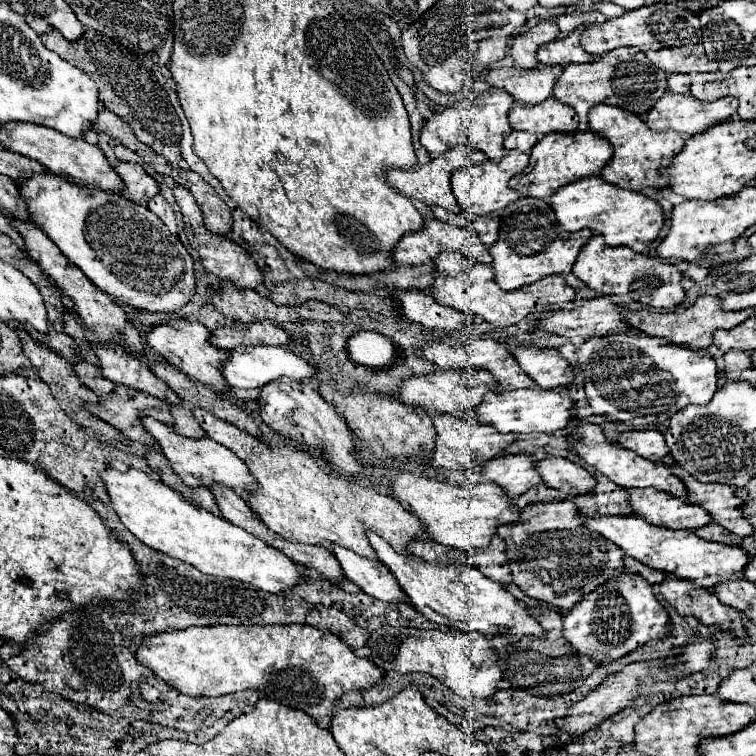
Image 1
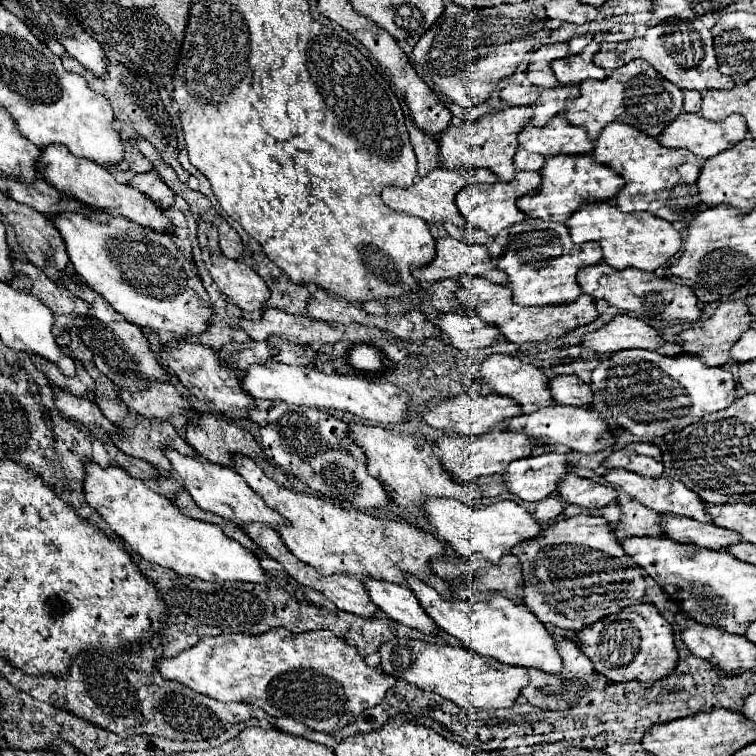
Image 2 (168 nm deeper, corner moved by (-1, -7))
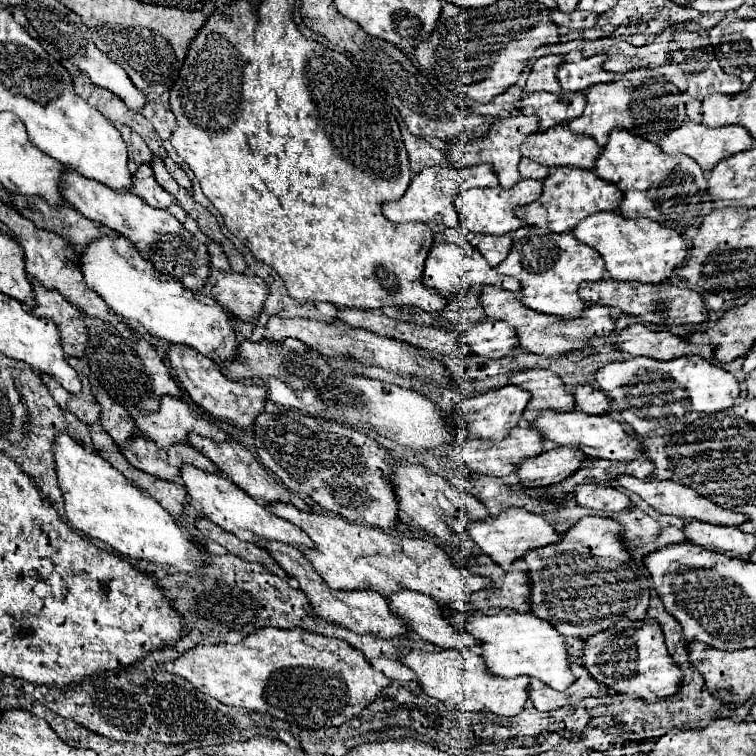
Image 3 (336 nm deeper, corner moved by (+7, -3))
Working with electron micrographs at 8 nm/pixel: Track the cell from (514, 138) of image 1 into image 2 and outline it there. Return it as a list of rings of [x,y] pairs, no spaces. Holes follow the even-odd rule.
[[[518,150],[514,156],[514,164],[518,170],[540,170],[544,166],[544,158],[526,150]]]

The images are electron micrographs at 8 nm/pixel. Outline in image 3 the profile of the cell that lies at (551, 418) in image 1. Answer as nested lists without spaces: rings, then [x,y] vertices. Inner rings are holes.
[[[544,410],[540,414],[540,418],[538,418],[538,422],[534,422],[534,428],[538,428],[544,438],[554,440],[560,446],[576,446],[586,456],[592,456],[592,458],[630,462],[630,460],[642,456],[642,452],[644,452],[644,448],[638,442],[638,438],[626,434],[622,424],[616,422],[614,418],[610,418],[608,414],[604,414],[604,416],[590,416],[590,414],[584,414],[584,412]]]

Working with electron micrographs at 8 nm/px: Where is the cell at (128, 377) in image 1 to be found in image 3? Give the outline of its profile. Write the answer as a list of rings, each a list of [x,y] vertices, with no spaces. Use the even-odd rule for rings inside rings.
[[[162,396],[162,400],[160,400],[160,410],[158,410],[158,412],[154,412],[154,414],[142,414],[142,412],[138,412],[138,410],[130,410],[130,414],[132,414],[136,426],[140,428],[140,432],[142,432],[146,438],[154,440],[158,448],[162,446],[162,450],[166,450],[166,448],[170,448],[170,446],[174,446],[174,444],[178,444],[178,442],[188,442],[188,434],[190,434],[190,432],[202,434],[202,436],[212,438],[212,440],[216,440],[216,442],[226,442],[226,440],[230,440],[230,434],[228,434],[228,432],[224,432],[222,428],[218,428],[214,422],[210,422],[210,420],[206,418],[206,414],[196,412],[190,404],[186,404],[186,402],[180,400],[180,398]]]

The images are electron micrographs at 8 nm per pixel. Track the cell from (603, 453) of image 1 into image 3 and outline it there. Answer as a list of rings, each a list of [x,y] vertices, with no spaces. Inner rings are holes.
[[[620,476],[616,478],[616,482],[624,488],[624,490],[630,490],[634,494],[638,494],[642,500],[646,500],[650,506],[654,506],[660,514],[674,514],[678,518],[686,518],[686,520],[702,520],[702,522],[708,522],[708,524],[730,524],[730,526],[740,526],[744,524],[748,518],[740,512],[734,512],[734,510],[726,510],[714,502],[710,502],[708,498],[696,494],[692,488],[688,486],[682,486],[674,480],[656,480],[656,478],[632,478],[632,476]]]

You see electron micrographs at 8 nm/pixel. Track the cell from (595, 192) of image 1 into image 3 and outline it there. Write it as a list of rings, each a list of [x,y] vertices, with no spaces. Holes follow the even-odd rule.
[[[598,212],[584,218],[572,232],[580,242],[594,248],[606,262],[606,272],[618,282],[662,284],[668,282],[672,270],[684,266],[688,258],[686,240],[672,228],[666,228],[650,218],[624,218],[618,212]]]

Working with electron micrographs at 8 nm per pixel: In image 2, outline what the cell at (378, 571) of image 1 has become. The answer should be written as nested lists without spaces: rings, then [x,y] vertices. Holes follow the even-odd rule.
[[[364,578],[362,582],[370,594],[370,600],[392,620],[416,628],[424,634],[436,630],[436,624],[430,620],[430,616],[426,616],[410,588],[394,582],[382,582],[378,578]]]

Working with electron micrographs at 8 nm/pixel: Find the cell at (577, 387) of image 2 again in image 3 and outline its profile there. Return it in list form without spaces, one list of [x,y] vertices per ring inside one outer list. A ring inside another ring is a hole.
[[[590,384],[576,386],[574,398],[576,398],[578,412],[586,412],[586,414],[608,414],[610,412],[610,398],[604,392],[592,388]]]

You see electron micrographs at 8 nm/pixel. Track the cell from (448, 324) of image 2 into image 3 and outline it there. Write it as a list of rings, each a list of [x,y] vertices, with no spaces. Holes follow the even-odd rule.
[[[484,322],[464,328],[468,344],[474,348],[476,356],[490,360],[514,356],[514,350],[520,346],[514,328],[506,322]]]

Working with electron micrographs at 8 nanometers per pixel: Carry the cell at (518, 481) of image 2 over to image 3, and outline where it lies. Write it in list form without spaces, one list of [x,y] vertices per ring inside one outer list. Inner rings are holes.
[[[560,446],[550,452],[542,452],[538,458],[524,460],[516,474],[526,488],[546,488],[566,480],[570,474],[582,468],[584,460],[586,454],[582,454],[582,450],[574,446]]]

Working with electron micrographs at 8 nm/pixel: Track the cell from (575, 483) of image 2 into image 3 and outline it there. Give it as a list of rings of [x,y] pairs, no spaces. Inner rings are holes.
[[[582,484],[582,486],[576,486],[574,490],[574,500],[584,506],[584,508],[594,508],[594,510],[604,510],[604,512],[620,512],[620,510],[626,510],[626,508],[632,508],[632,502],[630,498],[608,486],[608,484]]]

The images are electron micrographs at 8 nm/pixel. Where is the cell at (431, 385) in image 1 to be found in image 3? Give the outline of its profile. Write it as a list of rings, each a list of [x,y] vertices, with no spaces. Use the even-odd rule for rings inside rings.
[[[506,386],[500,390],[492,390],[492,392],[480,394],[480,396],[466,398],[460,404],[458,414],[464,422],[464,426],[468,428],[468,432],[472,432],[474,436],[484,438],[484,440],[500,440],[500,438],[506,438],[506,434],[520,424],[522,412],[528,402],[530,402],[530,394],[526,390],[522,390],[518,386]]]

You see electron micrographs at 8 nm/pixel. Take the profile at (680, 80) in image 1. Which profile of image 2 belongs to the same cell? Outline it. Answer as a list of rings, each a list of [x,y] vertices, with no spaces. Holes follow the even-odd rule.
[[[684,90],[684,110],[686,112],[698,112],[700,104],[702,104],[700,92],[696,92],[696,90]]]

